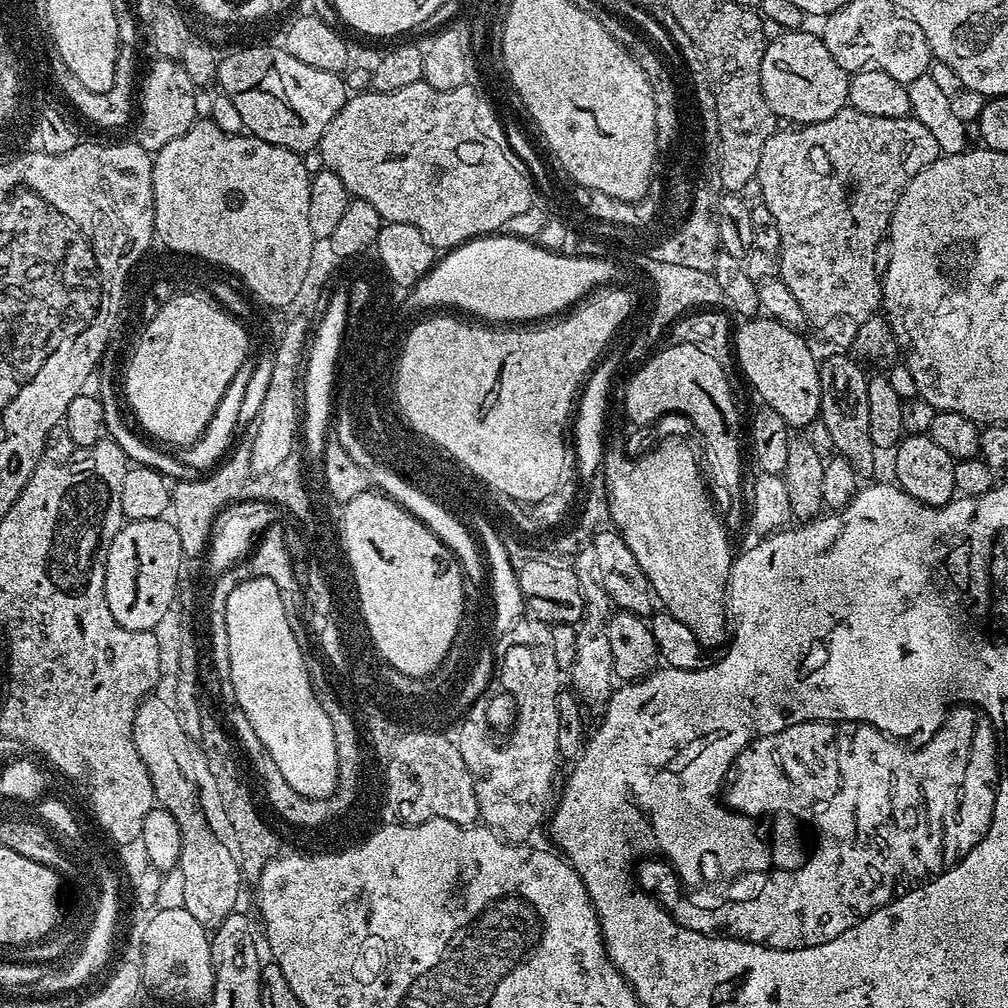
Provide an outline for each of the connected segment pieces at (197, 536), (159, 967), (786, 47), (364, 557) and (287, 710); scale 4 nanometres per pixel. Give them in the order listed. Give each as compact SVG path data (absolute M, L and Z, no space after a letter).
M247 447L238 448L215 469L216 481L204 480L208 478L189 478L171 485L171 489L176 491L176 520L180 520L178 538L184 536L180 543L181 553L188 555L189 552L190 555L196 556L200 552L201 555L209 546L216 520L226 508L226 498L242 494L242 486L246 486L246 469L253 463L251 451Z
M184 907L180 909L162 909L150 917L146 928L144 944L138 963L143 973L143 983L156 996L164 1000L173 1000L176 1004L196 1004L199 1000L207 1001L214 986L214 970L212 969L212 945L209 929L204 928Z
M785 30L782 38L767 41L760 71L766 102L781 121L793 120L796 126L822 122L848 104L849 73L834 62L823 39L808 31Z
M365 490L358 493L353 500L343 505L338 517L341 522L341 542L344 554L352 557L352 565L356 567L356 576L360 576L360 588L357 591L359 609L360 612L368 612L368 625L370 625L372 636L376 636L377 646L384 648L384 656L388 656L388 660L392 660L392 664L396 664L396 668L401 668L404 672L428 672L428 668L432 668L432 664L436 664L436 660L444 660L444 656L454 642L455 637L452 632L456 632L460 627L458 577L456 576L456 567L450 566L448 561L448 548L418 518L411 516L398 502L385 496L381 491Z
M256 576L253 578L243 579L240 585L229 591L226 602L226 634L228 635L228 671L227 679L232 679L230 692L238 696L238 706L245 712L246 718L250 720L254 732L261 739L262 746L269 752L270 758L273 759L274 766L278 766L278 770L282 770L282 778L286 778L286 782L290 782L290 786L304 796L308 800L326 800L335 793L337 788L337 780L339 778L339 760L336 753L334 729L331 725L330 718L319 704L316 697L316 692L312 686L312 679L309 676L306 657L300 644L296 641L294 630L291 629L291 624L286 616L284 609L284 597L279 586L270 579L269 576Z

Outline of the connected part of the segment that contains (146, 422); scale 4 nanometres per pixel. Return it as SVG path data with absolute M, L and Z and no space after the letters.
M179 296L175 303L166 304L164 312L148 329L132 367L126 370L127 381L122 385L122 392L128 395L128 404L137 422L150 435L168 444L191 446L206 430L222 394L226 394L226 386L230 386L234 374L238 374L238 366L242 366L240 357L244 351L244 338L240 328L225 319L220 311L214 310L209 302Z

